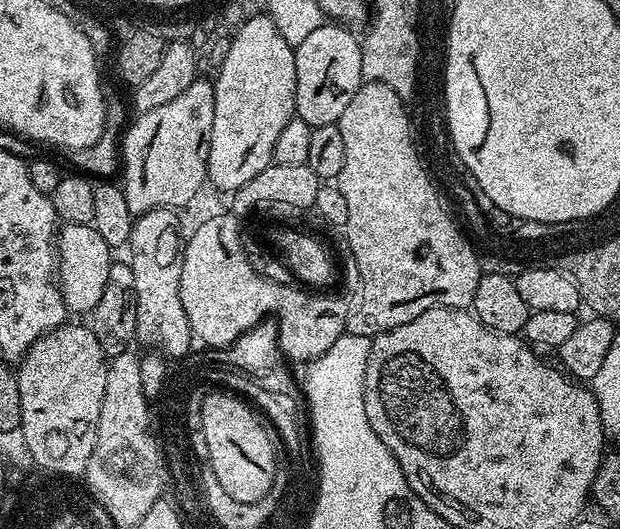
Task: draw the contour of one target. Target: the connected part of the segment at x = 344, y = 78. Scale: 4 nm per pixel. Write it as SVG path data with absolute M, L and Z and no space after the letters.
M324 24L294 47L297 68L295 113L312 128L338 123L341 112L349 108L349 100L353 100L365 81L361 72L360 39L347 30L350 29L343 24Z

